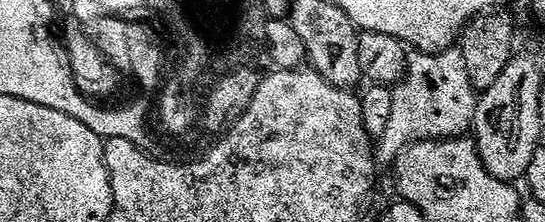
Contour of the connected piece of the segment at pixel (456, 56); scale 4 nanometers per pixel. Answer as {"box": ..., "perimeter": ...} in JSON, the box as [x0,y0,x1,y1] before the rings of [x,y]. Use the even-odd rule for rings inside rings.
{"box":[375,48,477,163],"perimeter":[[[458,48],[438,50],[434,54],[409,53],[404,77],[392,86],[390,116],[386,116],[382,136],[375,139],[375,157],[381,163],[391,163],[412,142],[467,135],[474,120],[477,97]]]}

